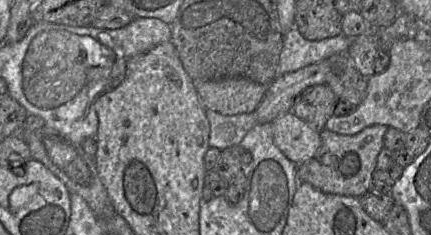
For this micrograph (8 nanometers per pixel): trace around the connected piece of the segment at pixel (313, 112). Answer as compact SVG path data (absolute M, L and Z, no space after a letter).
M327 85L310 86L296 97L292 112L317 131L321 131L333 116L337 100L337 96Z

